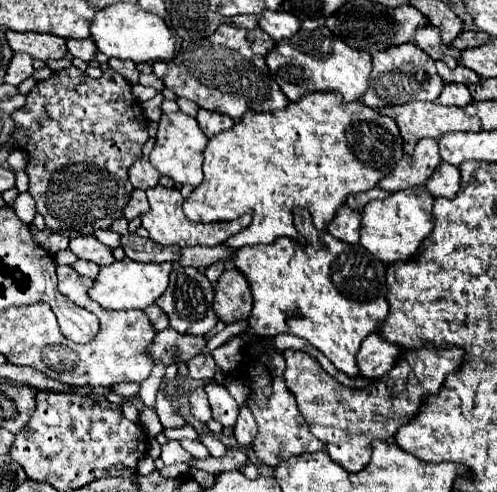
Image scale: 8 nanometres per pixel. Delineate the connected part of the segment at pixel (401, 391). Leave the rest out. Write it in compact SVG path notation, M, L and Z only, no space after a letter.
M423 345L421 349L405 349L393 369L385 375L385 379L377 379L363 389L349 389L327 375L315 357L305 351L285 349L285 385L295 395L297 407L305 421L309 423L309 431L325 443L325 451L333 461L337 461L349 473L361 471L371 459L371 441L387 441L391 443L397 429L409 423L409 419L421 407L421 397L437 393L443 385L443 379L449 373L455 373L461 367L465 351L459 347L437 349L433 345Z

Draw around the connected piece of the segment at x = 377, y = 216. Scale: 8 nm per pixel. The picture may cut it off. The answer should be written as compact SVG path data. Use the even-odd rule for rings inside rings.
M423 185L391 193L387 199L381 201L369 201L369 205L365 205L365 209L361 211L359 243L365 245L365 249L369 249L383 263L405 261L407 257L413 257L417 253L421 241L433 229L431 209L433 209L433 197L427 193Z

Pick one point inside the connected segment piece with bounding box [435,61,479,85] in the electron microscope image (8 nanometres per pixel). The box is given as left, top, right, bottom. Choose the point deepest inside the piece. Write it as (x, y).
(460, 74)

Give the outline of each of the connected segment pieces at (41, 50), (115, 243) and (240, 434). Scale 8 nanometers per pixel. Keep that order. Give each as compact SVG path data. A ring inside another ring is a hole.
M7 31L7 41L13 51L25 51L35 59L63 59L67 55L65 39L49 33L17 33Z
M109 229L107 231L97 231L93 237L107 247L119 247L119 233L113 233Z
M241 405L239 407L239 419L237 419L237 425L233 429L233 435L235 435L237 443L241 447L251 447L251 443L253 443L253 439L257 435L255 429L257 429L257 425L255 425L255 419L253 419L249 407Z

